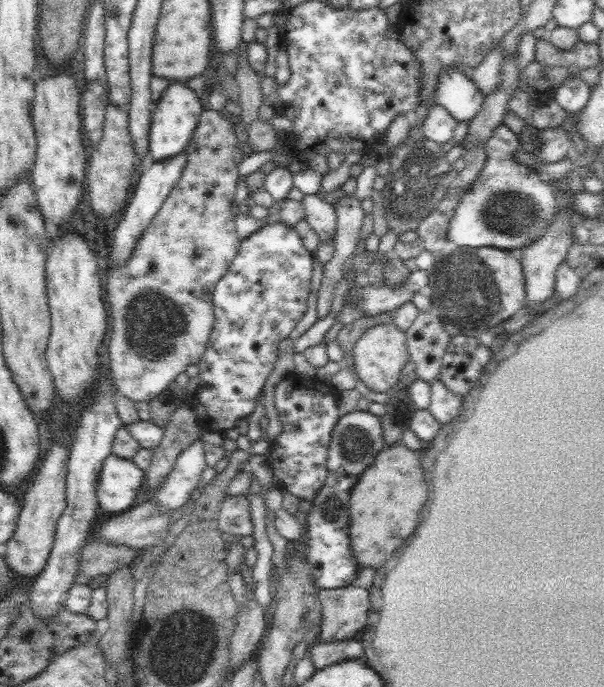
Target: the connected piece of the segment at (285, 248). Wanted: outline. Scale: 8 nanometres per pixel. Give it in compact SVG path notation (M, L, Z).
M284 222L262 226L258 231L242 240L238 253L223 278L216 284L213 293L215 324L202 359L198 361L202 386L190 401L196 410L197 423L210 431L235 428L242 417L254 412L258 395L278 360L278 345L307 312L310 296L310 280L315 270L312 254L303 246L295 227Z

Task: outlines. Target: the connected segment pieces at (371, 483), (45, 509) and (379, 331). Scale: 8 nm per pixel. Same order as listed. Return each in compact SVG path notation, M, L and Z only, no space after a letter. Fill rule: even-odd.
M396 442L394 446L387 447L386 449L382 450L378 456L376 456L376 460L374 460L372 466L368 466L366 470L360 475L359 481L356 482L354 488L351 492L351 499L350 499L350 527L349 527L349 536L350 536L350 544L352 544L352 554L354 554L354 558L356 558L356 562L358 562L358 566L360 569L366 567L372 567L375 570L382 566L388 559L393 558L405 545L406 541L408 540L409 536L414 533L417 527L419 527L420 520L418 520L418 516L422 514L422 506L424 506L424 502L428 500L428 492L429 484L424 484L424 482L428 482L428 476L424 476L424 464L425 461L422 457L422 451L410 450L406 444L403 442Z
M60 436L50 446L46 457L42 460L42 465L38 468L38 473L30 480L30 487L22 495L24 507L21 507L16 531L7 542L4 556L6 563L10 569L25 577L26 580L31 578L34 580L46 567L55 541L58 519L67 505L65 492L70 448L66 442L68 442L66 436Z
M392 322L368 327L354 345L353 359L355 372L368 389L376 393L394 391L402 368L409 361L405 331Z

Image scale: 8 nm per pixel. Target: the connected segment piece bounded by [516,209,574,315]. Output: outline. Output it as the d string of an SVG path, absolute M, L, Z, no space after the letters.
M564 209L562 213L556 213L554 221L546 227L546 231L540 239L534 239L531 244L524 246L521 250L517 250L516 254L519 258L525 277L526 292L526 311L536 315L540 313L541 304L552 297L556 290L555 275L559 265L565 262L568 250L573 244L572 236L574 236L574 227L570 221L570 213L568 209Z

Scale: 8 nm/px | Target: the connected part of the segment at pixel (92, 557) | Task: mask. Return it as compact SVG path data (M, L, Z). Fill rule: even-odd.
M92 538L82 547L79 573L89 579L99 574L112 575L120 567L134 566L143 553L142 549L130 548L124 544L101 543Z

